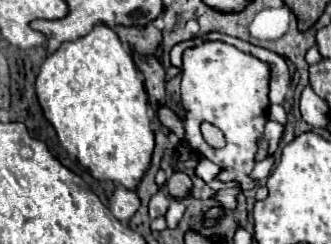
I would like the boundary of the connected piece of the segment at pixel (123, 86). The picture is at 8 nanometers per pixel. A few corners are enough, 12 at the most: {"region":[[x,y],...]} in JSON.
{"region":[[112,28],[64,42],[36,94],[62,148],[136,190],[144,84]]}

